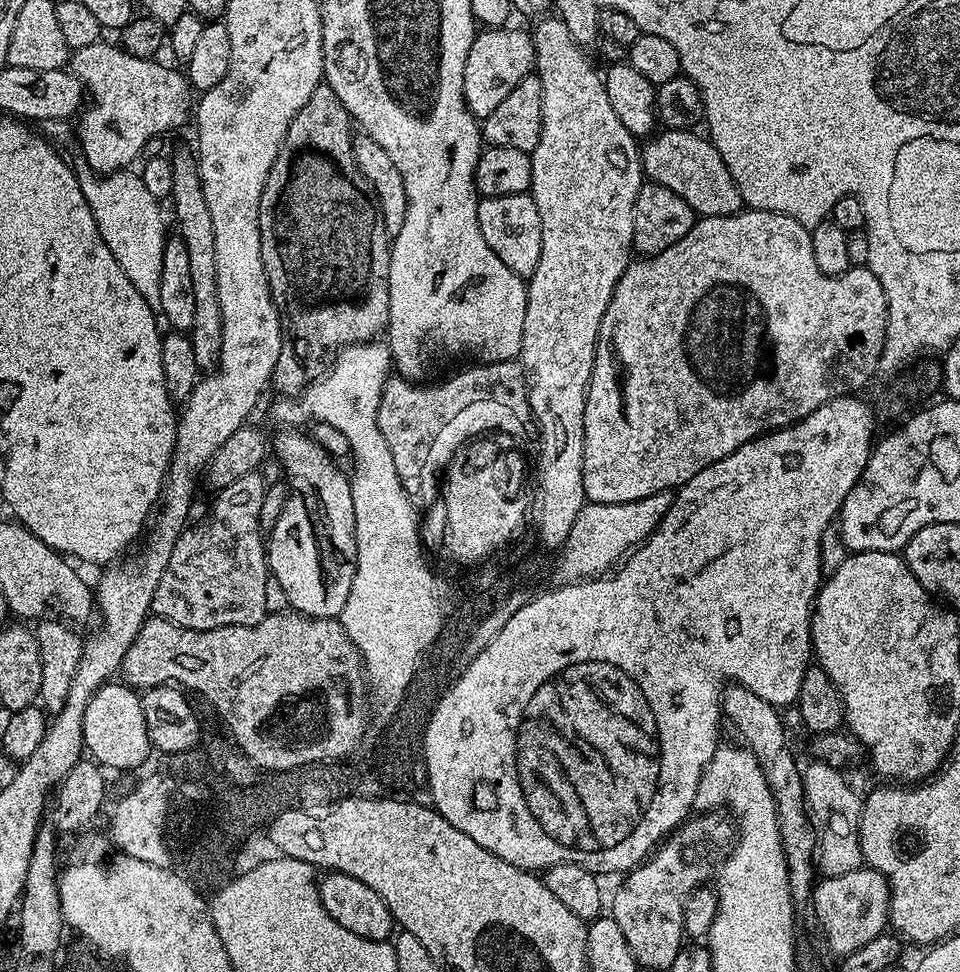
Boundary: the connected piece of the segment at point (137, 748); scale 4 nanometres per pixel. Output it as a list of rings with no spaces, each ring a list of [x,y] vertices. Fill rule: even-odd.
[[[109,682],[96,691],[94,698],[90,698],[88,709],[84,715],[84,746],[87,755],[108,770],[121,768],[122,771],[128,772],[131,768],[140,768],[147,762],[148,752],[150,753],[150,741],[146,728],[146,718],[144,717],[144,705],[141,697],[127,684]]]

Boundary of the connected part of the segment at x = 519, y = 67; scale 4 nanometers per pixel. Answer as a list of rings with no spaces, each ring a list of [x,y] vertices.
[[[505,26],[503,28],[484,28],[477,31],[466,58],[464,71],[464,101],[477,118],[488,116],[522,82],[522,78],[533,75],[536,66],[534,42],[527,31]]]

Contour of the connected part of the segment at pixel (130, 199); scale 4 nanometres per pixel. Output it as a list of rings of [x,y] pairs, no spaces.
[[[83,154],[74,160],[74,171],[82,194],[94,214],[102,242],[114,254],[114,262],[122,266],[122,274],[134,282],[134,290],[146,298],[153,310],[162,306],[162,254],[164,253],[164,216],[160,213],[161,201],[146,190],[146,182],[139,171],[121,170],[101,174],[95,172]]]

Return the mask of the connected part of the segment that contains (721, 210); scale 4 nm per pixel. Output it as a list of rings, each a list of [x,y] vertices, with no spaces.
[[[683,128],[660,130],[643,145],[640,154],[640,167],[643,175],[651,183],[666,186],[666,190],[674,190],[686,206],[690,206],[701,216],[732,216],[745,207],[742,194],[730,178],[730,170],[726,170],[726,162],[722,162],[722,154],[712,145],[711,140],[699,131]]]

